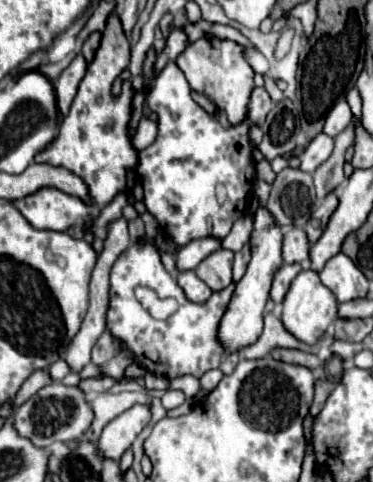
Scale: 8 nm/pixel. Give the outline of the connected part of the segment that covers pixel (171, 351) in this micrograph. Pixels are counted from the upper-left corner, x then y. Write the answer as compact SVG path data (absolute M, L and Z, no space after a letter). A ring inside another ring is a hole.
M142 240L142 250L134 248L130 244L114 262L112 274L110 274L110 306L106 314L106 330L118 338L128 350L136 364L142 368L162 374L166 378L176 378L184 374L192 374L200 378L204 372L214 370L220 366L220 360L226 356L226 350L222 342L218 340L218 324L230 304L234 284L228 288L214 292L206 302L196 304L186 298L184 290L178 286L178 282L166 272L160 252L150 240ZM136 286L150 286L154 288L162 298L174 296L180 304L178 312L172 314L168 320L156 320L150 316L150 312L136 300Z

